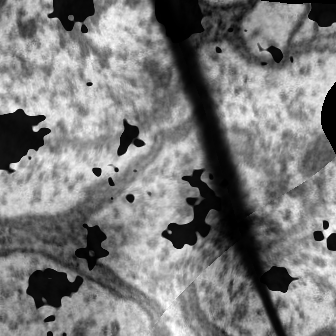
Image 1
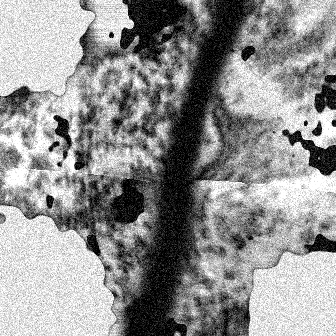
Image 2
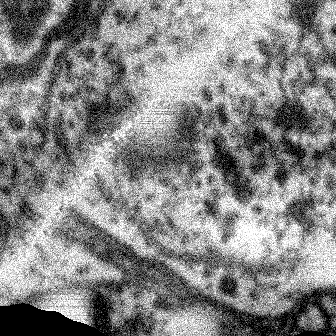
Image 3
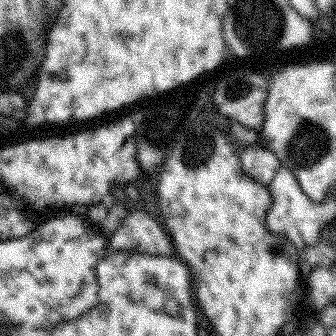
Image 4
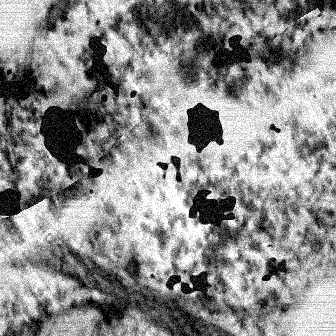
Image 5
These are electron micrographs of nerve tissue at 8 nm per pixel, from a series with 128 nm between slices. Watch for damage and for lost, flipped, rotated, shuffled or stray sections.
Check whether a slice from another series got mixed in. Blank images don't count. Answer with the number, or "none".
4

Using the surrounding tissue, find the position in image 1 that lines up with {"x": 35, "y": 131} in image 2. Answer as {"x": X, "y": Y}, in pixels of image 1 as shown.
{"x": 297, "y": 197}

